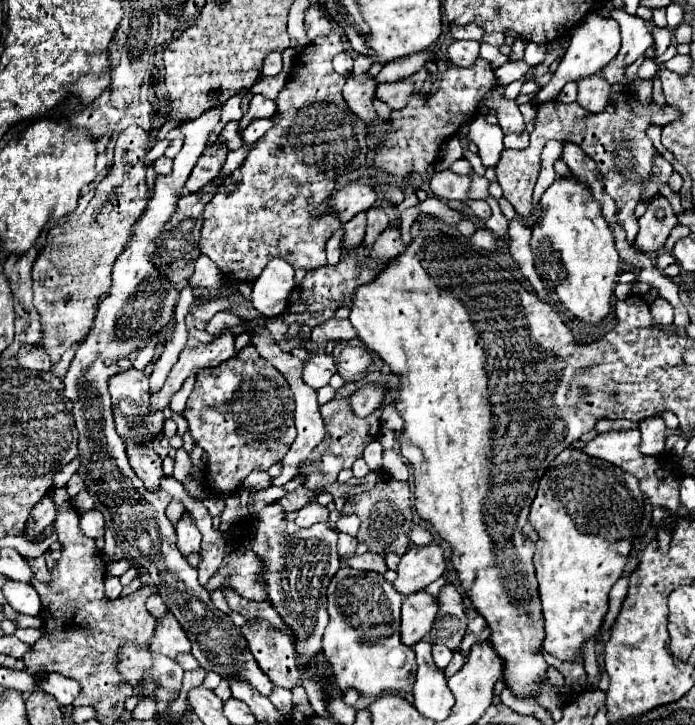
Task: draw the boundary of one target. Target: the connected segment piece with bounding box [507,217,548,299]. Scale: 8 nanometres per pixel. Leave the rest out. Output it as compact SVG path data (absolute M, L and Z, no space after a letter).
M515 217L509 223L509 253L515 261L515 265L521 269L521 273L525 275L525 279L535 287L534 292L540 299L548 296L548 292L544 287L543 281L539 279L539 275L535 273L533 267L533 255L531 255L531 247L529 247L529 237L531 237L531 229L523 225L521 217Z

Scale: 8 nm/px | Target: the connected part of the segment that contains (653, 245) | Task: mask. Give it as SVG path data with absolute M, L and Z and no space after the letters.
M655 195L645 215L639 219L639 233L635 239L635 247L643 253L657 253L663 249L671 229L677 225L677 215L671 209L669 201L663 195Z

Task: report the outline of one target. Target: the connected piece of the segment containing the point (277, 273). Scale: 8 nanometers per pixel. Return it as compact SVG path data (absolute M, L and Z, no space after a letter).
M273 259L253 283L251 303L263 317L277 317L285 311L289 293L295 287L293 267L283 259Z

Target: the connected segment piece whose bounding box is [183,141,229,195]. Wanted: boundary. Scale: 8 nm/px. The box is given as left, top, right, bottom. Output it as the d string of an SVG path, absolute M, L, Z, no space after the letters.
M219 141L211 147L207 147L203 151L203 155L199 157L197 165L193 167L187 183L185 183L185 195L191 195L191 193L197 193L199 189L203 189L223 167L225 163L225 155L227 155L227 147L223 147Z

